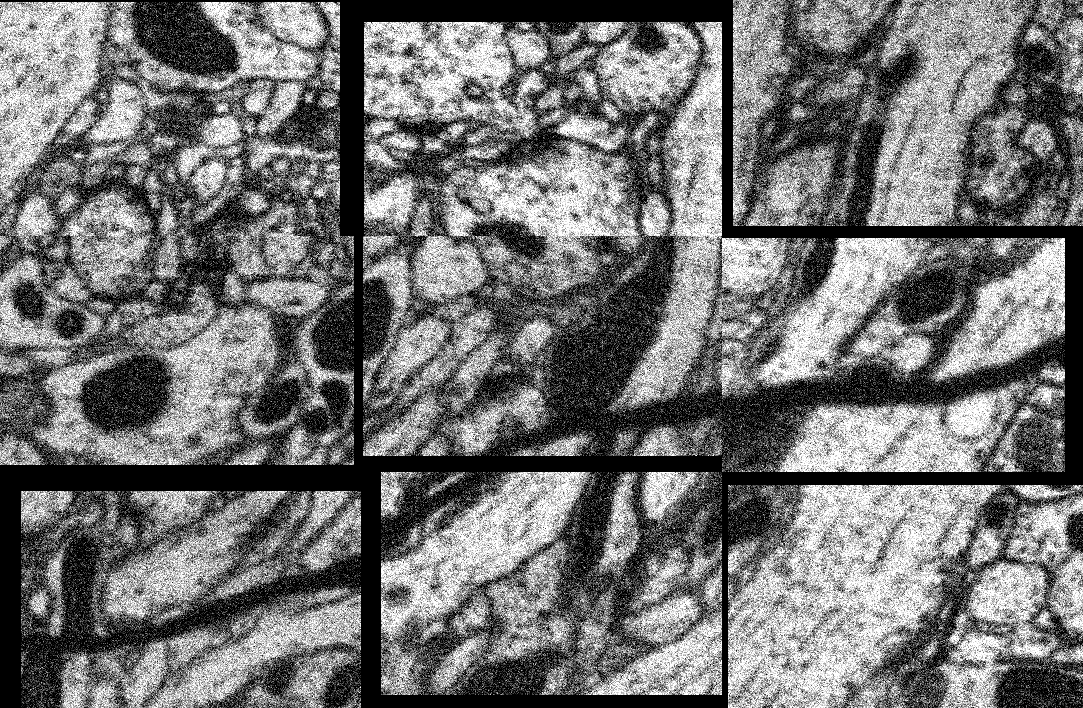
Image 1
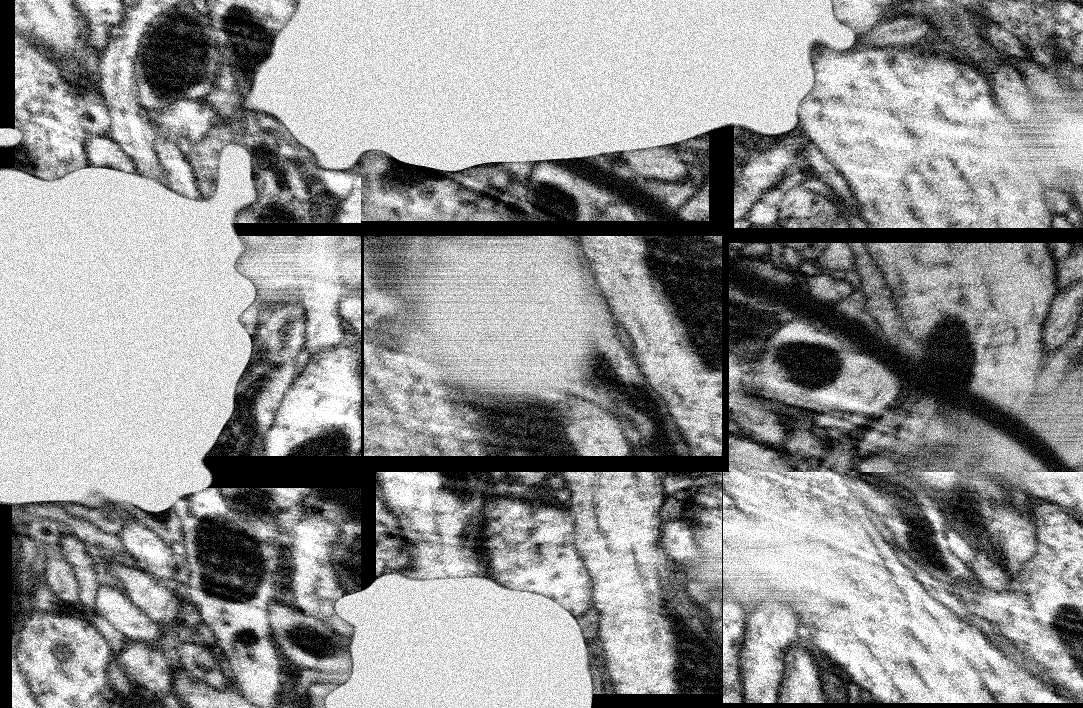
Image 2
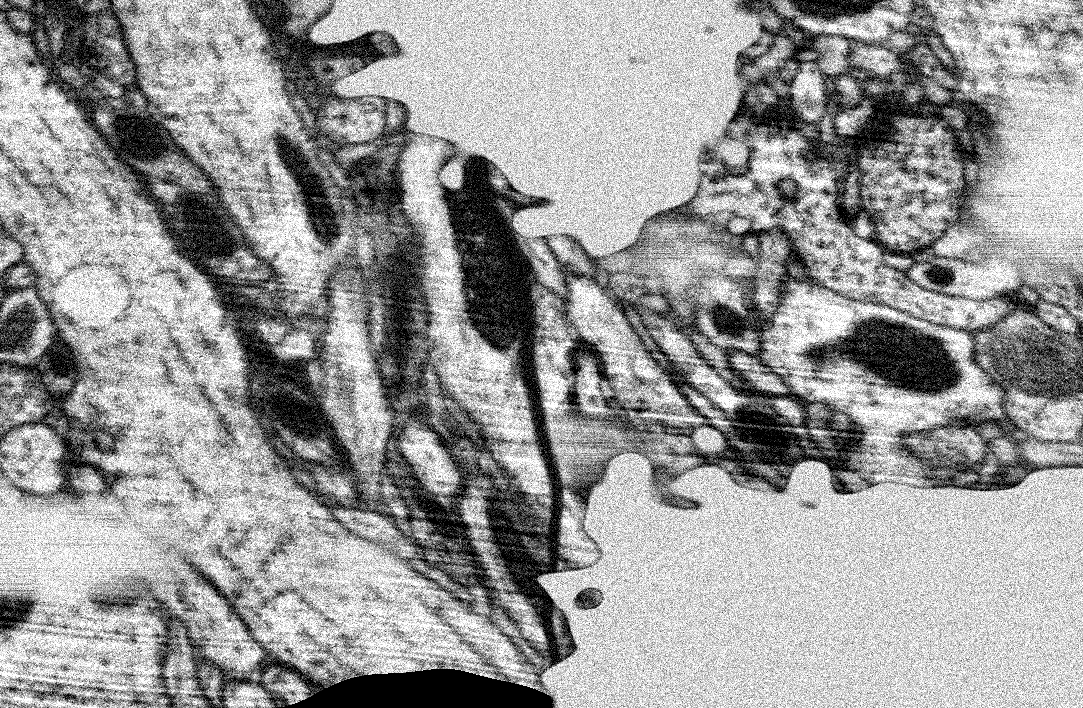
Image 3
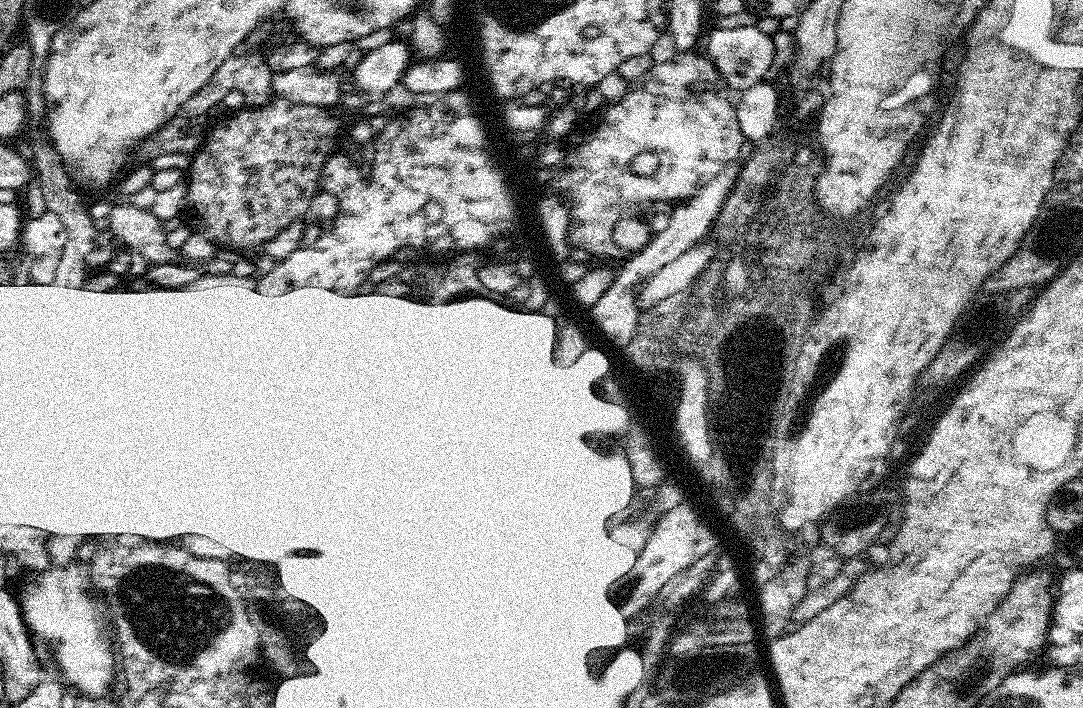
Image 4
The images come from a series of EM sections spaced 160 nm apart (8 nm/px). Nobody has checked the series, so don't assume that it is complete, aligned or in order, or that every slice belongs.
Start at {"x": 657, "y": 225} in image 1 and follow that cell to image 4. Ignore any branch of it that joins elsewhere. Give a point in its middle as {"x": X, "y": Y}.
{"x": 757, "y": 110}

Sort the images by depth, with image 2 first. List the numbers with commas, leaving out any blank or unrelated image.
2, 1, 3, 4

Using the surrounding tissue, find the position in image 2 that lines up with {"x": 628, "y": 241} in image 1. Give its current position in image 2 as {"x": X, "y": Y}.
{"x": 696, "y": 583}

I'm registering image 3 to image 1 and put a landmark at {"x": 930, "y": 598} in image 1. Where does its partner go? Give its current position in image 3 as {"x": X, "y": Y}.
{"x": 106, "y": 470}

